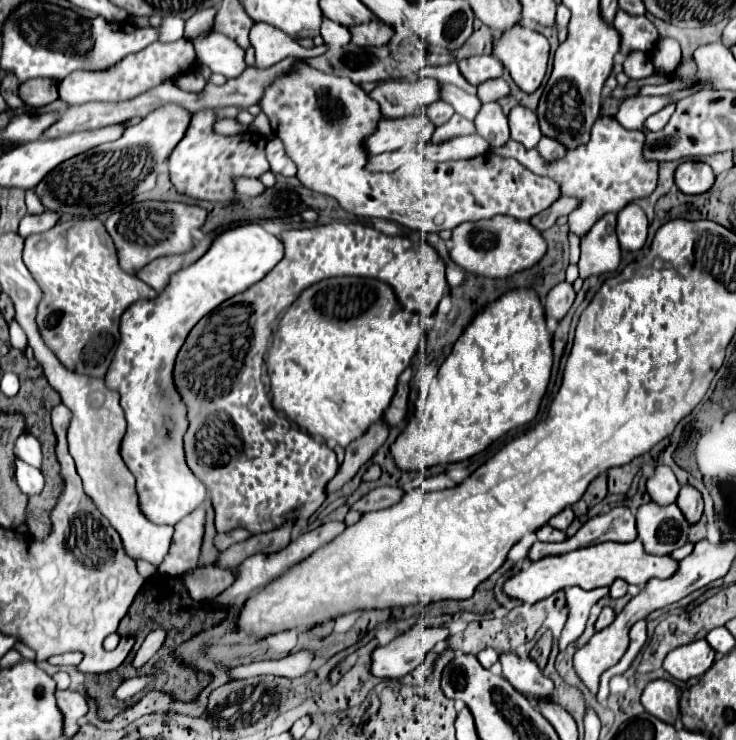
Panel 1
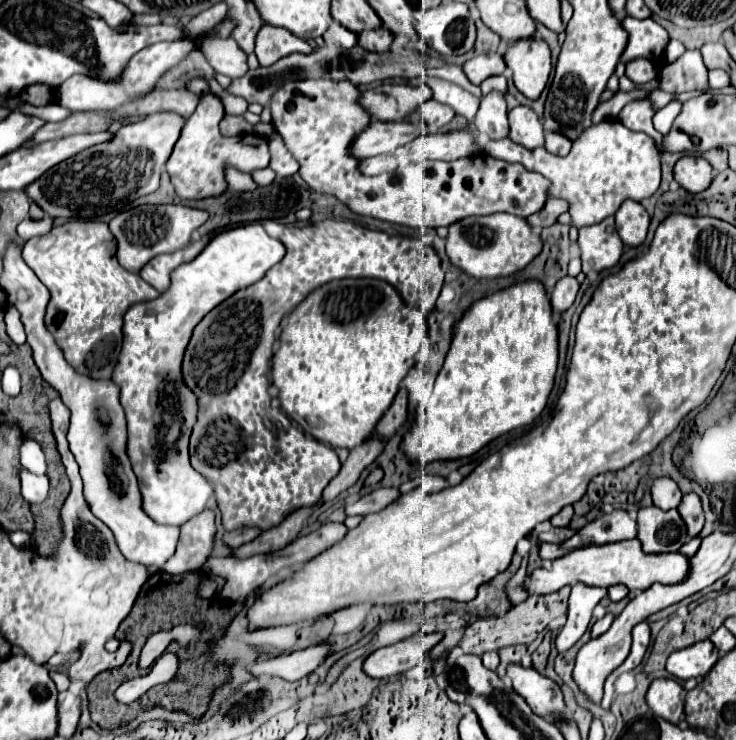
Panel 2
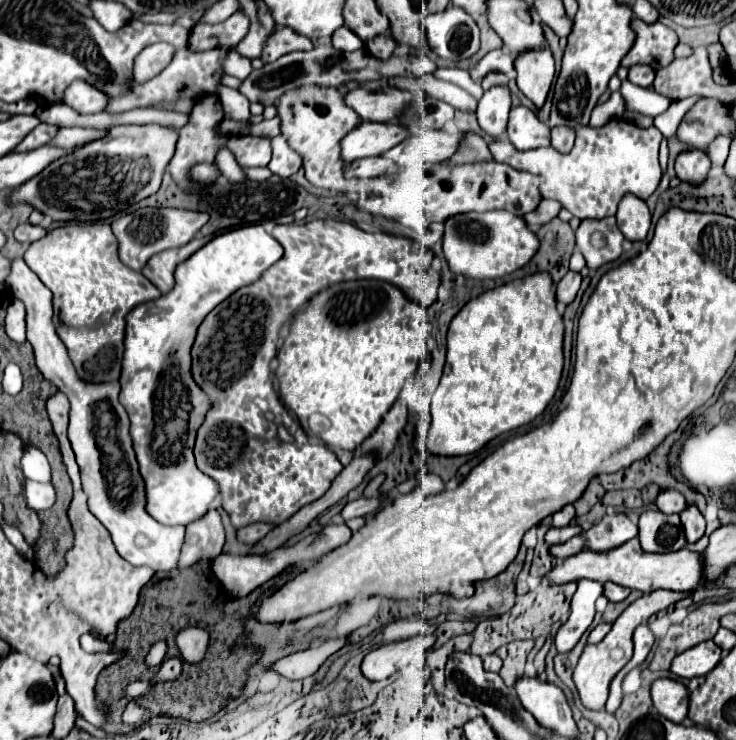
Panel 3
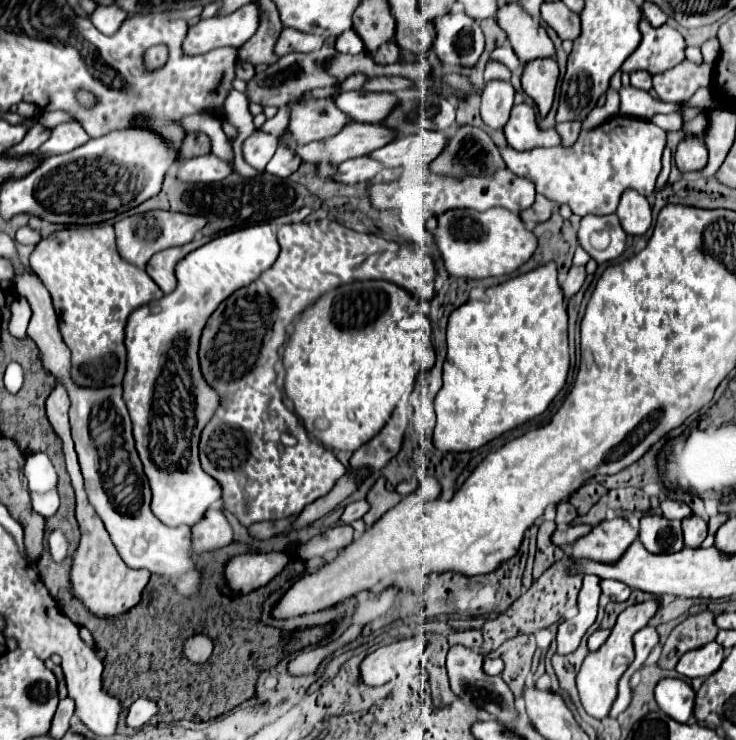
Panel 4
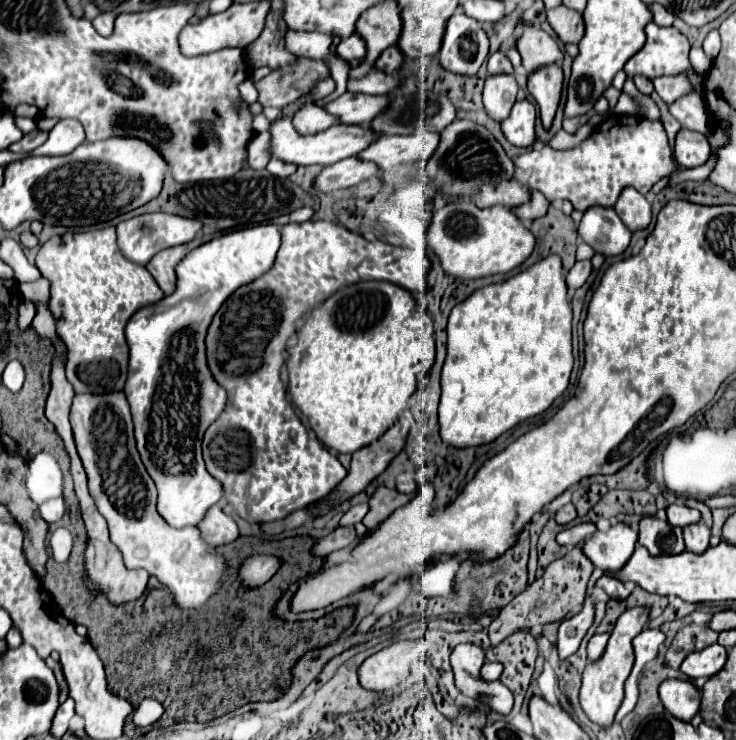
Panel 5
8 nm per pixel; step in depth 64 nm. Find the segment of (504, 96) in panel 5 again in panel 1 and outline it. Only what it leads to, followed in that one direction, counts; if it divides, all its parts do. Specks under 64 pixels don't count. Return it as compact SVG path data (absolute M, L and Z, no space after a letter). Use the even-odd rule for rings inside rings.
M498 102L482 104L474 124L476 124L476 132L484 140L488 140L488 144L492 144L492 146L500 146L510 138L508 118L502 112L502 106Z

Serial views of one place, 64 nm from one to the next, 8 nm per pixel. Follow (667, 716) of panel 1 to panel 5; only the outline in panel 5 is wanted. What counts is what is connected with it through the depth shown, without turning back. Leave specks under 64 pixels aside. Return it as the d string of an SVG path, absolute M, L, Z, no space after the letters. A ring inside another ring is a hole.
M664 680L660 684L660 700L672 716L690 722L700 710L702 694L690 680Z

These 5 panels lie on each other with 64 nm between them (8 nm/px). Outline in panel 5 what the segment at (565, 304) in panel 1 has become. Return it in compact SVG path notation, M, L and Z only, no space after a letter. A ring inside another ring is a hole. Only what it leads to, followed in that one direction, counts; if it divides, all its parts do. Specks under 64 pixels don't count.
M578 260L578 262L572 266L572 270L568 272L568 276L566 276L568 288L570 288L570 290L580 288L580 286L588 280L590 272L592 272L592 262L590 262L590 260Z

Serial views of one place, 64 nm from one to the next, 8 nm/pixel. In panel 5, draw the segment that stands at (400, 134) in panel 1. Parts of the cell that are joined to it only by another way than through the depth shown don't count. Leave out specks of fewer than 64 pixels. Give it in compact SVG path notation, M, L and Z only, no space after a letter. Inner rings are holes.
M284 116L276 122L272 122L270 136L272 136L270 138L270 156L278 158L282 162L288 162L288 164L296 164L296 166L310 166L310 164L328 166L328 164L334 164L342 158L356 156L356 152L364 150L364 146L368 146L374 140L372 132L368 132L366 128L344 126L344 124L330 126L318 134L300 134L292 124L292 116Z

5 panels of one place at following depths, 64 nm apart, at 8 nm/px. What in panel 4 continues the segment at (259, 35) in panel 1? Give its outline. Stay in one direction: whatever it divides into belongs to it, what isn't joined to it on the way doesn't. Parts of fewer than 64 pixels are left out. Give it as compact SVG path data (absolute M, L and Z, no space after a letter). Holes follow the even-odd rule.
M284 28L274 51L282 57L292 52L314 52L314 50L320 50L322 44L324 44L322 36L306 34L293 28Z

